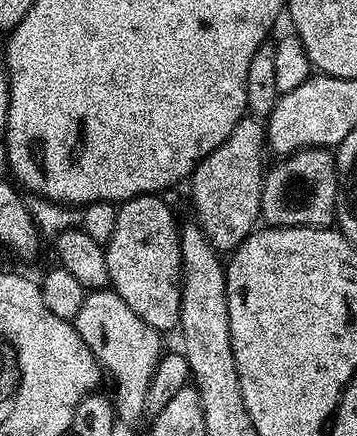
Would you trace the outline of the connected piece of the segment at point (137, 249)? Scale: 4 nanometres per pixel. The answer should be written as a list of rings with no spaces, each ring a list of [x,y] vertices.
[[[142,193],[139,197],[130,197],[118,206],[117,227],[113,227],[113,235],[107,241],[107,279],[110,288],[114,289],[129,308],[149,323],[149,327],[166,331],[174,330],[179,323],[181,311],[181,291],[183,290],[183,264],[181,263],[181,247],[179,246],[180,222],[175,222],[169,206],[159,195]]]

